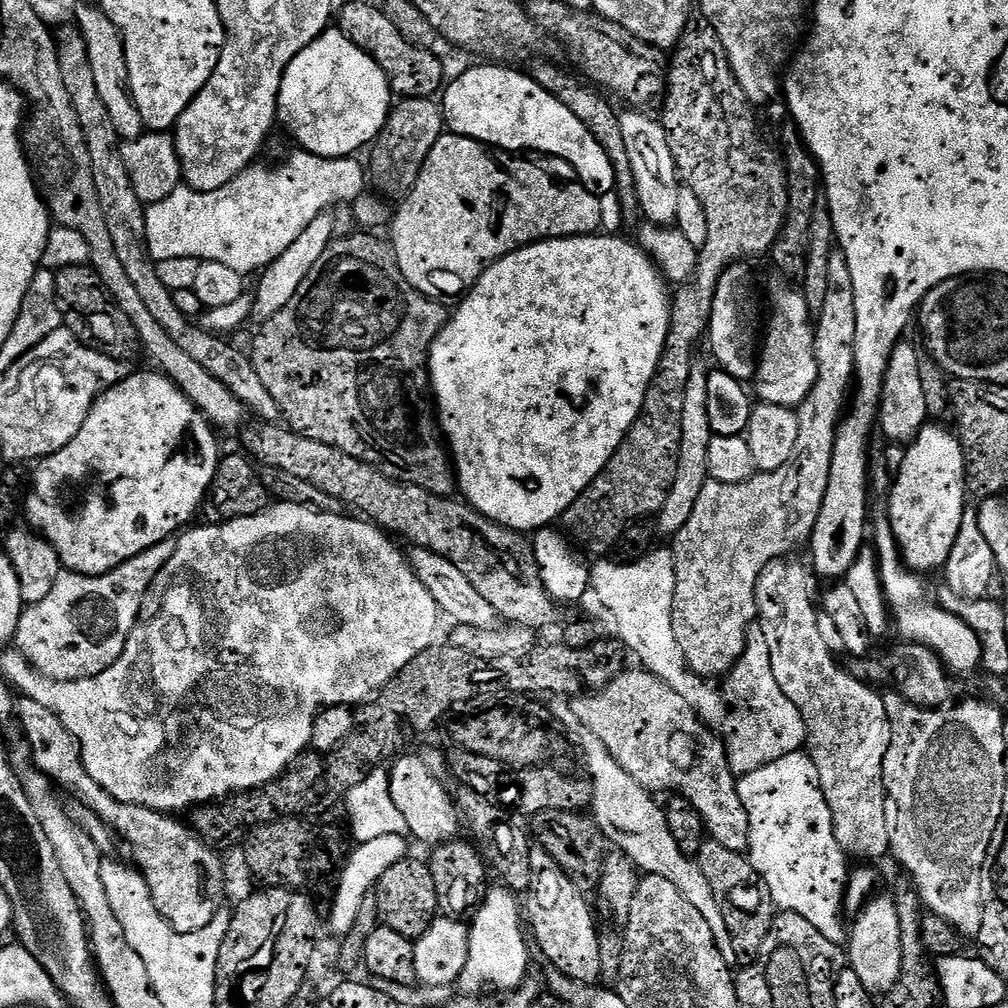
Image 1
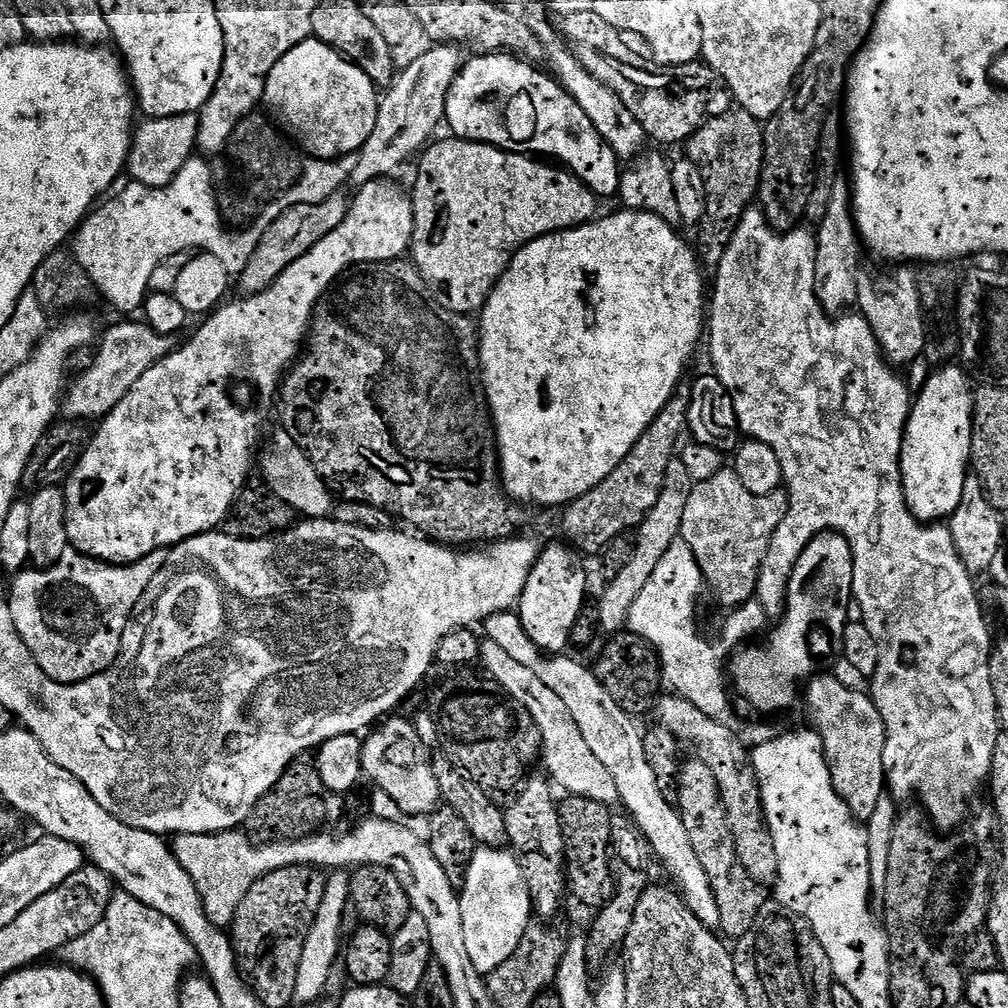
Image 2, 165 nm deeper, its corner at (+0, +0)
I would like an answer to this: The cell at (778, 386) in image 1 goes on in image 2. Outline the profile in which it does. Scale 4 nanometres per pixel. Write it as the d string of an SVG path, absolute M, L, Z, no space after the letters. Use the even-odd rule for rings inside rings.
M753 206L742 214L739 226L728 243L726 254L722 254L722 262L714 270L716 285L710 288L710 303L706 308L706 348L712 355L711 371L720 379L722 386L734 398L734 414L738 414L740 431L749 440L757 440L770 446L774 454L778 454L778 462L782 462L784 475L783 487L788 493L788 509L786 518L774 530L770 538L770 546L766 550L766 558L760 567L760 577L756 583L754 599L760 603L762 610L766 610L769 618L779 618L784 615L784 598L788 595L788 583L792 577L794 566L806 546L818 534L836 531L845 536L850 542L850 550L854 558L854 574L856 587L854 600L861 604L862 623L874 642L878 642L878 670L870 678L870 695L865 692L847 689L838 682L836 676L825 672L807 681L806 704L813 720L811 723L815 731L823 739L824 755L827 758L831 782L839 796L846 802L848 809L857 820L866 822L874 814L886 788L884 782L888 779L887 791L893 800L903 802L911 796L917 796L919 807L926 813L929 821L940 830L956 830L969 819L968 807L972 799L980 792L980 787L989 783L992 774L992 759L996 753L996 737L1000 734L1000 713L996 711L994 686L990 682L990 666L988 660L992 657L994 636L988 633L988 620L984 617L986 611L978 588L972 585L973 573L966 570L962 558L958 558L958 550L954 550L954 538L950 530L940 522L921 522L914 513L908 511L904 502L904 485L900 483L900 455L904 431L908 425L908 416L912 412L914 403L913 393L908 393L908 384L899 376L897 369L889 364L880 351L880 344L876 341L874 330L870 322L866 322L863 314L840 314L833 318L825 312L816 293L814 282L814 266L816 265L816 237L804 226L797 226L790 232L775 232L769 226L759 207ZM912 659L912 664L904 664L904 660ZM872 696L872 699L870 698ZM940 827L940 828L939 828Z

